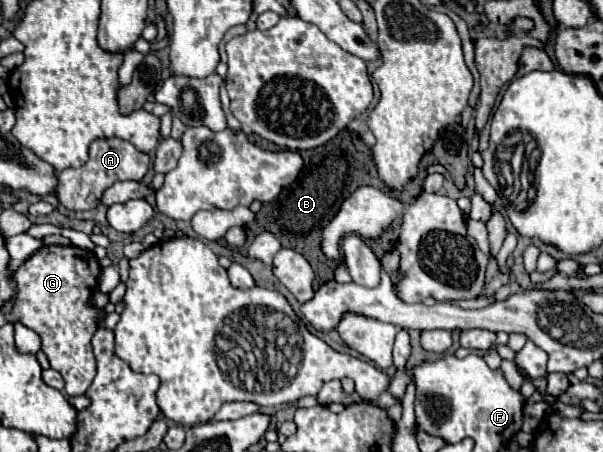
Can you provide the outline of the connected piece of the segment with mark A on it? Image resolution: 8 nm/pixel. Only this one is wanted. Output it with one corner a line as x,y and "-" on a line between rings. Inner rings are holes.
99,139
91,143
89,149
89,161
77,169
65,169
61,171
59,185
57,185
57,199
63,207
83,211
83,209
93,209
101,203
101,195
107,187
111,187
115,181
125,181
125,179
143,179
147,169
149,169
149,155
137,151
129,141
123,139

